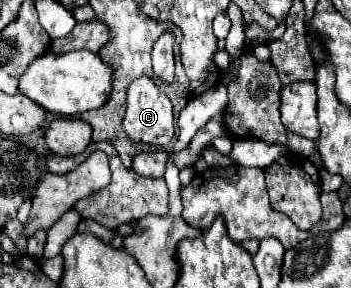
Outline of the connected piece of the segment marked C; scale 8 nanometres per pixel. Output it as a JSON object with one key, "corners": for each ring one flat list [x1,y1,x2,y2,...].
{"corners":[[140,77,128,89,128,109,122,119,122,129,126,137,134,143,154,143,166,145,174,137,174,117,172,117,172,101,154,85,152,79]]}

